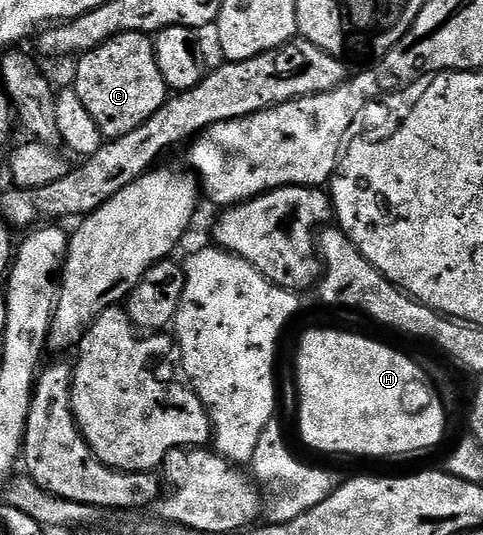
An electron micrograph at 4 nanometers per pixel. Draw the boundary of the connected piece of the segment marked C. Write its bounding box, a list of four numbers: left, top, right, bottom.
[72,32,168,141]

